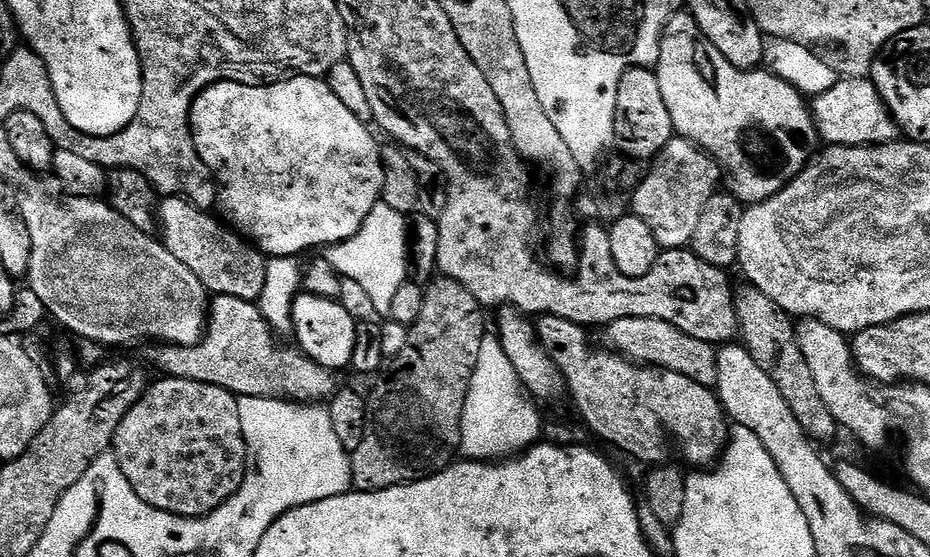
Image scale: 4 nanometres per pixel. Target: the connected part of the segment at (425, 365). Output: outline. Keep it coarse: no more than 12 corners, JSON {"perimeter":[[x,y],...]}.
{"perimeter":[[425,287],[367,393],[355,491],[435,476],[459,451],[486,312]]}

